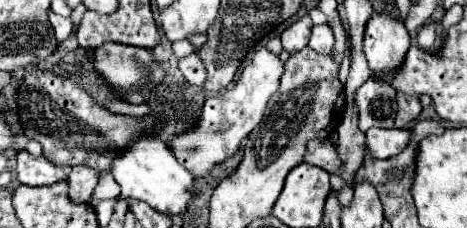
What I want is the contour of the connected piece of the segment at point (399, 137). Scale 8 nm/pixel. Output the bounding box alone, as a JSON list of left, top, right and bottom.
[366,129,410,159]

